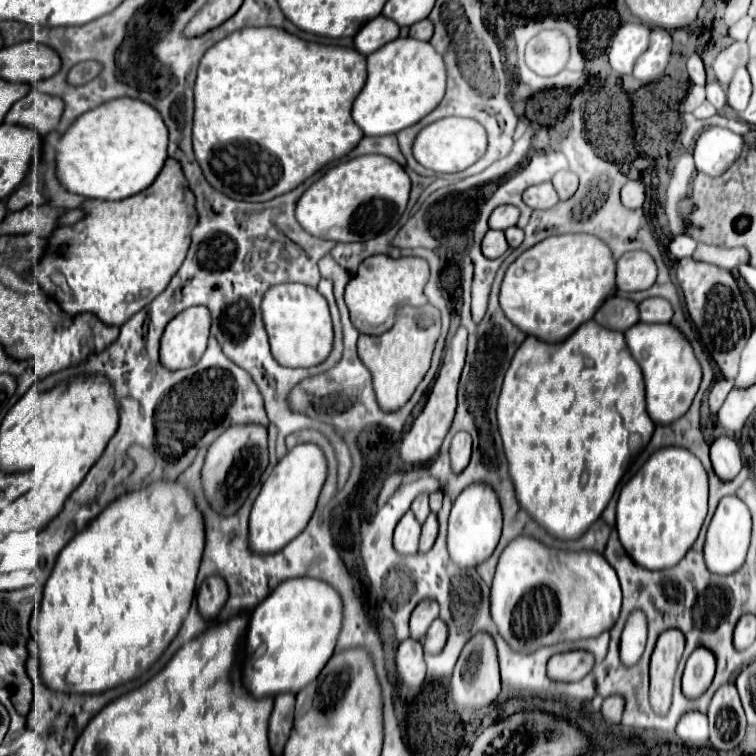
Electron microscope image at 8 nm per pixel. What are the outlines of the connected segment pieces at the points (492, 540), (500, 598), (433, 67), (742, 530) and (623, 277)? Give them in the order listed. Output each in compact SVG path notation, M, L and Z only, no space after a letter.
M474 483L466 487L454 501L448 521L448 551L456 565L476 567L484 563L496 549L502 533L502 509L498 495L486 483Z
M518 537L510 541L500 555L490 599L492 599L490 613L498 627L498 633L508 641L508 645L514 651L532 653L546 645L590 639L590 637L598 637L604 631L610 631L612 625L616 623L616 617L620 615L622 591L614 569L608 565L608 561L600 553L558 551L558 549L546 547L534 537Z
M398 37L388 45L380 47L376 53L368 55L368 81L354 101L352 117L364 131L364 135L392 135L418 123L430 111L434 111L436 105L442 101L444 91L446 91L446 65L442 55L428 41L418 41L414 37Z
M736 495L724 497L718 503L718 509L710 521L708 533L706 533L706 545L704 545L704 559L706 567L716 575L730 575L738 571L746 559L746 551L750 545L750 511L744 501L740 501Z
M630 251L618 259L616 287L624 293L644 291L656 281L656 263L644 251Z

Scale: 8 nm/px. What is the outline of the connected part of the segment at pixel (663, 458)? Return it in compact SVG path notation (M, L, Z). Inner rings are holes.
M684 447L658 449L640 471L622 487L616 511L616 529L626 553L644 569L668 569L674 567L686 551L694 545L708 511L708 475L700 459Z

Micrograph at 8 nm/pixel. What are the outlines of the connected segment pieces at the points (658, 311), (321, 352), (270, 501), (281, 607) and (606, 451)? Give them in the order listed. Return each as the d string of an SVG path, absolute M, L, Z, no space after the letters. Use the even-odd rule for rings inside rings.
M652 297L640 303L640 321L644 323L668 323L672 315L672 305L662 297Z
M286 283L272 287L264 295L262 315L270 337L272 355L282 367L316 367L324 363L332 353L332 319L326 299L316 289L302 283Z
M302 443L296 445L292 451L288 451L286 457L278 461L278 465L272 469L270 477L262 485L260 495L254 501L252 513L250 513L250 545L256 553L274 553L286 547L294 537L298 537L318 503L318 495L322 491L322 485L328 475L328 463L322 453L322 449L314 443Z
M298 577L280 583L252 613L248 625L248 673L244 685L254 697L298 693L318 677L334 653L342 629L342 599L324 581Z
M590 319L562 343L526 337L504 377L498 399L498 429L520 505L558 539L578 539L584 535L602 515L624 475L624 461L630 453L630 433L640 433L642 439L648 441L654 431L654 423L646 413L642 369L634 361L624 335Z

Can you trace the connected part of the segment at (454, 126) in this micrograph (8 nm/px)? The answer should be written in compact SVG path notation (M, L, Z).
M446 117L430 123L418 133L414 141L414 157L420 165L436 173L456 173L474 165L486 153L486 147L488 135L478 121L466 117Z

